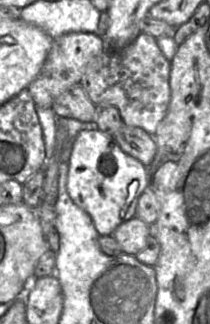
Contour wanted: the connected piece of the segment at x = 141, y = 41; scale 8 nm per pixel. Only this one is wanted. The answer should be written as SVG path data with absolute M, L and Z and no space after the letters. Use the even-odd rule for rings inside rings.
M141 33L132 43L122 49L106 48L87 65L80 84L95 105L112 105L119 112L126 125L138 127L153 136L158 125L164 119L170 103L171 62L166 59L157 40L152 35Z

